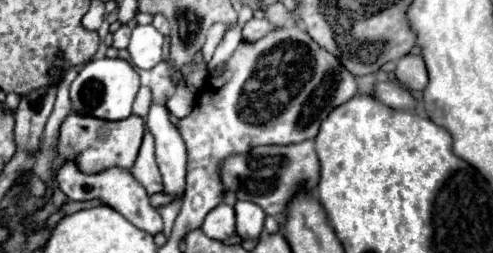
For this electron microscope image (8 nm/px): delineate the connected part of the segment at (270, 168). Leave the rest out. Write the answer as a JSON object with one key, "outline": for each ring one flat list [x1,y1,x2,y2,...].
{"outline":[[314,140,288,146,258,146,248,154,230,156,222,162,222,182,226,192,236,192,238,200,250,200,258,204,270,216,286,212,290,200,298,192,314,192,318,178,320,164,314,150]]}

